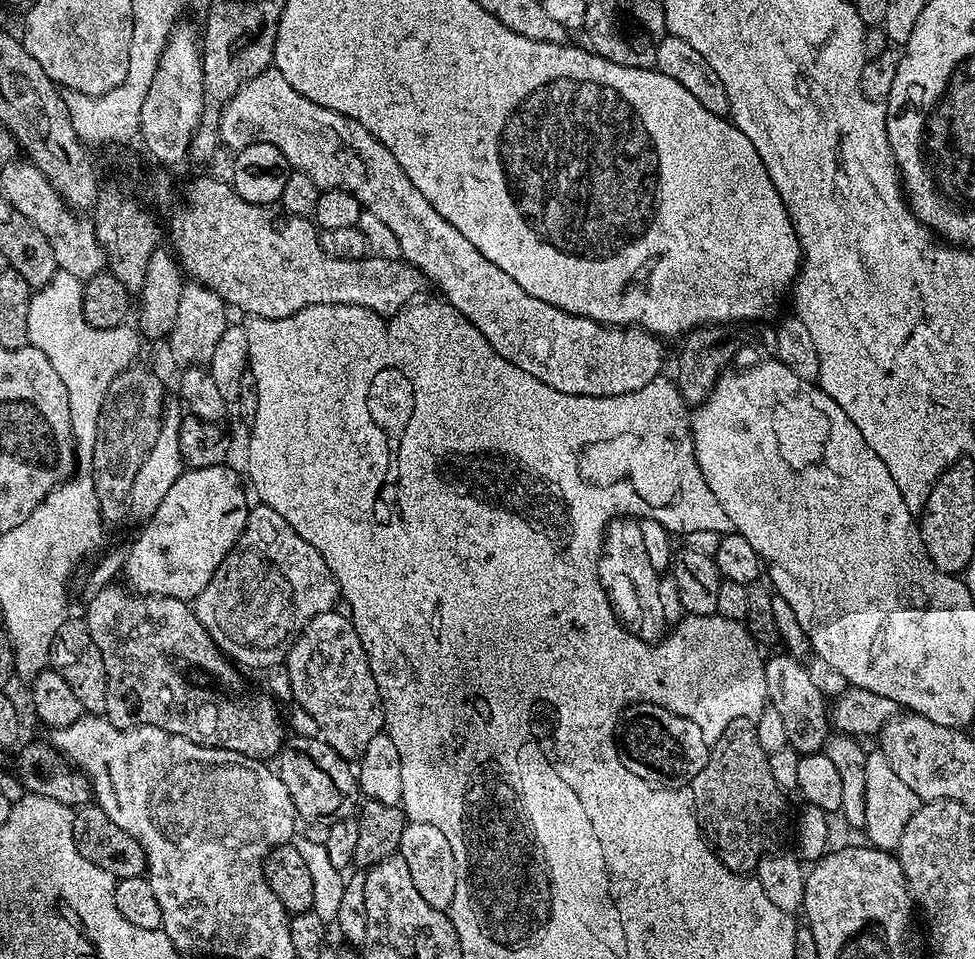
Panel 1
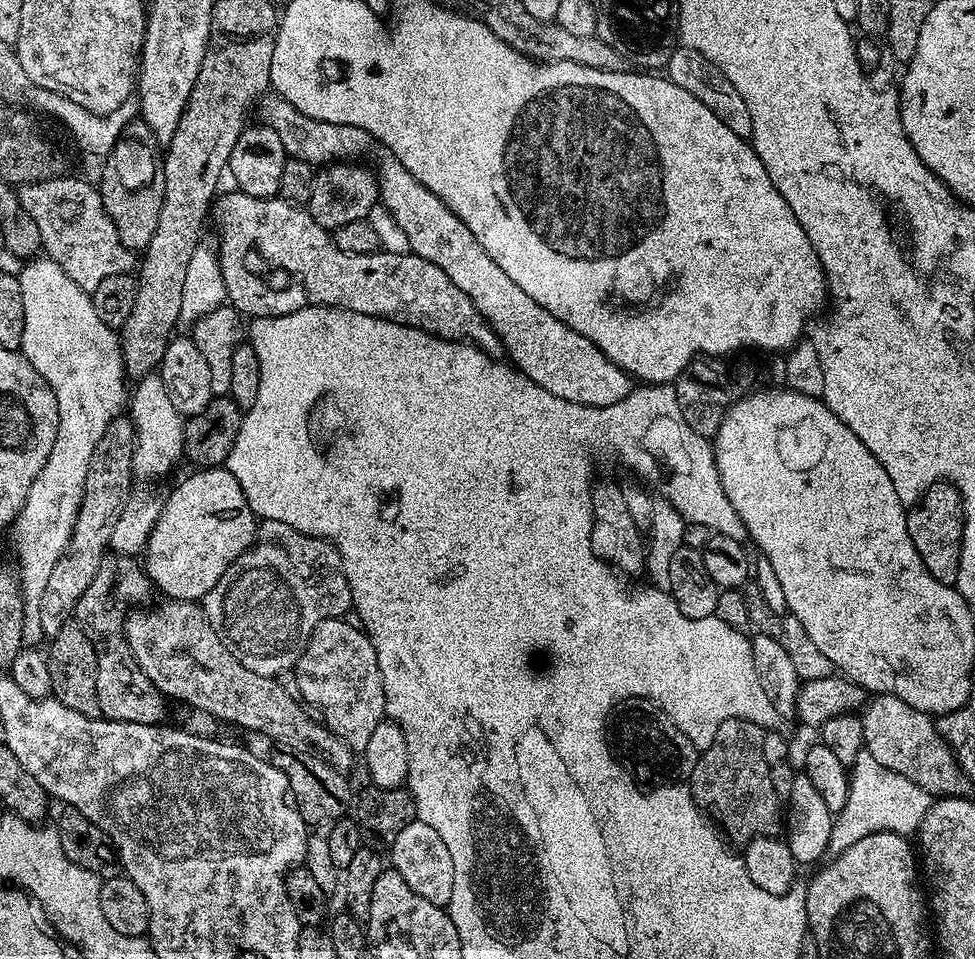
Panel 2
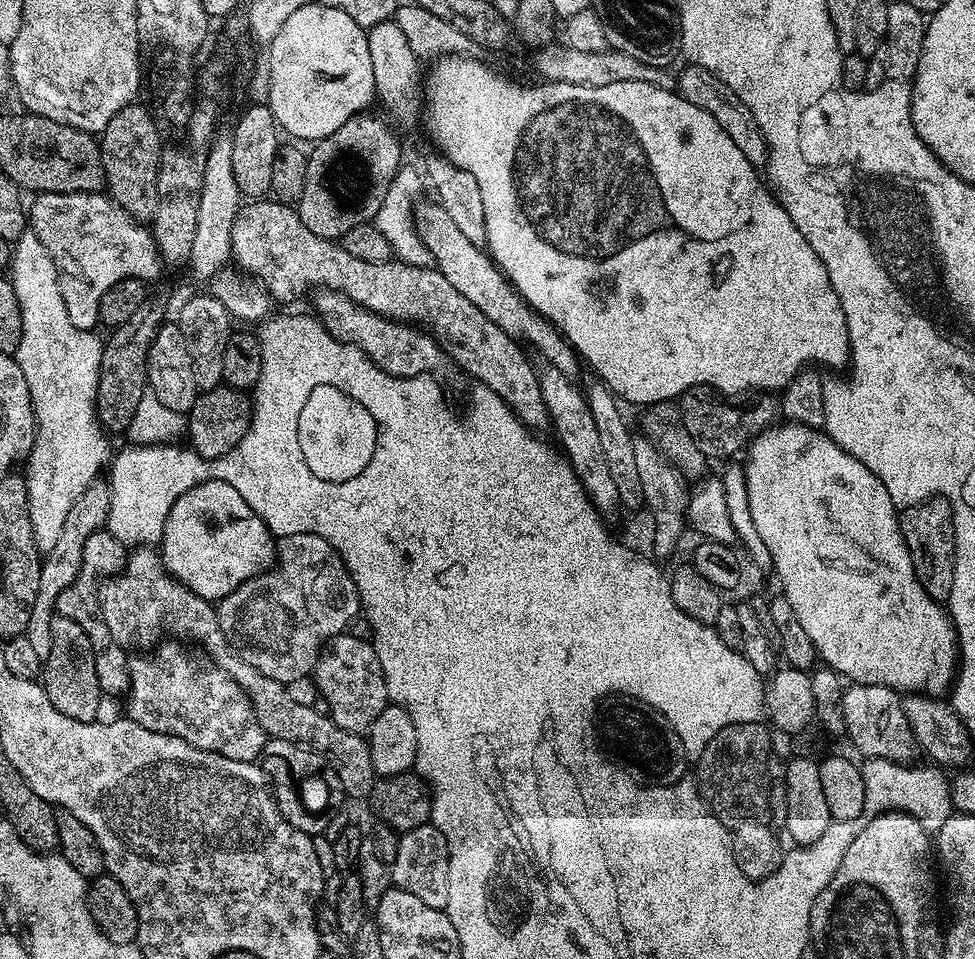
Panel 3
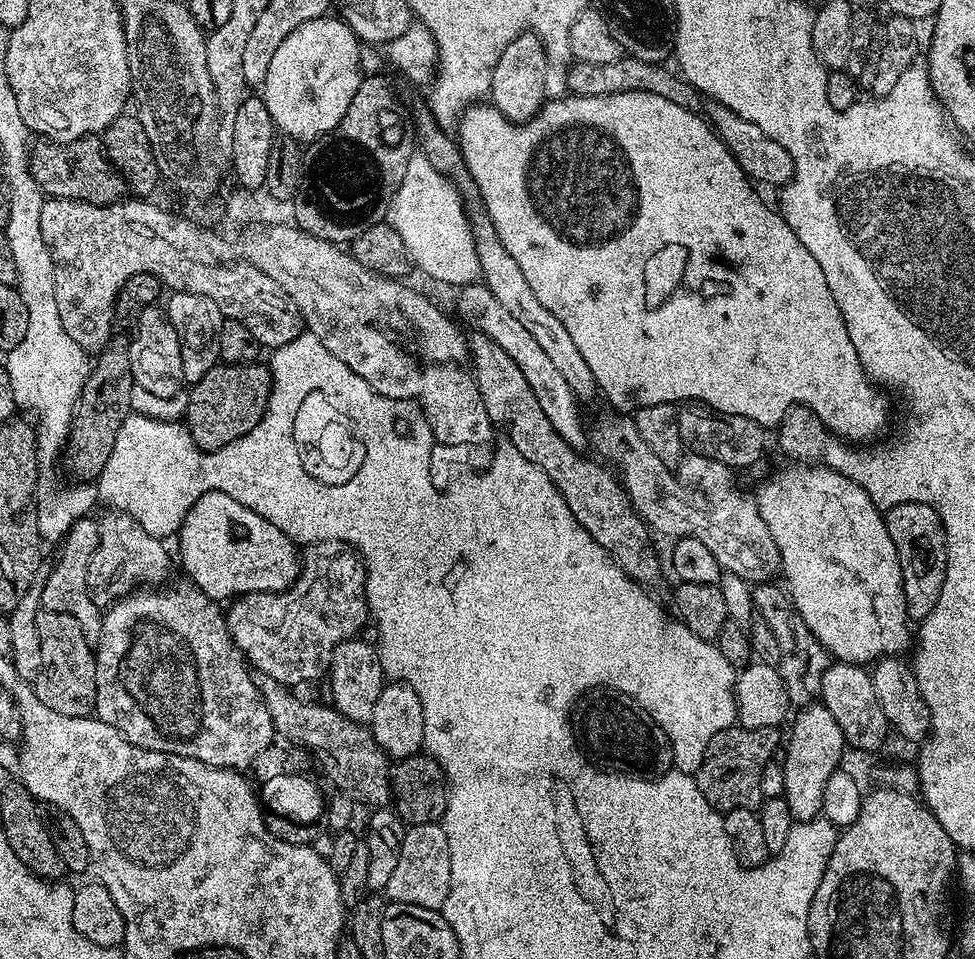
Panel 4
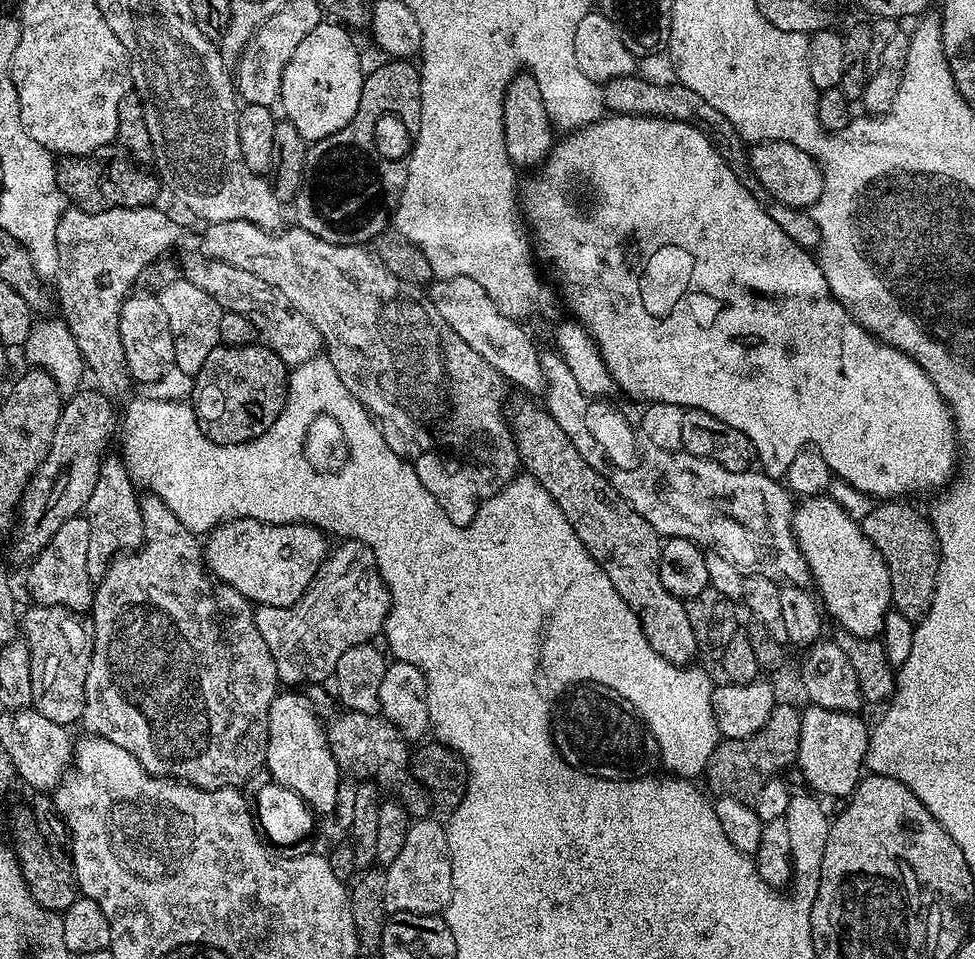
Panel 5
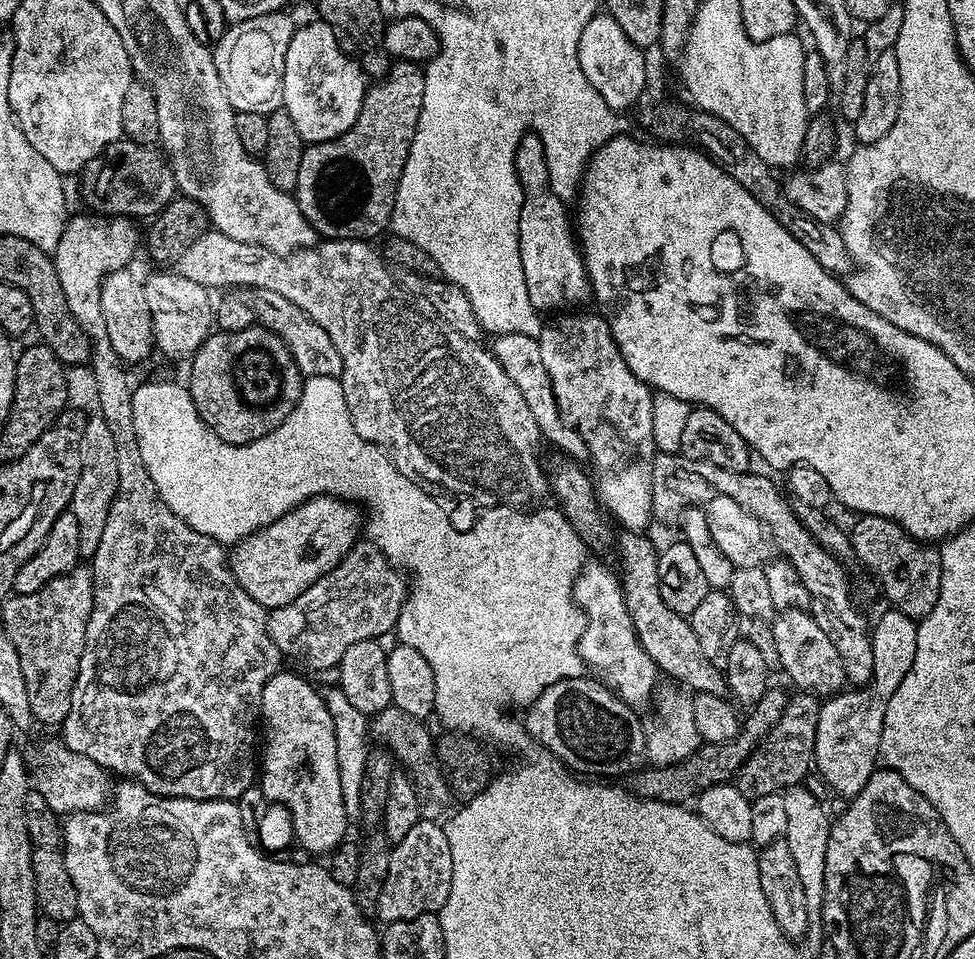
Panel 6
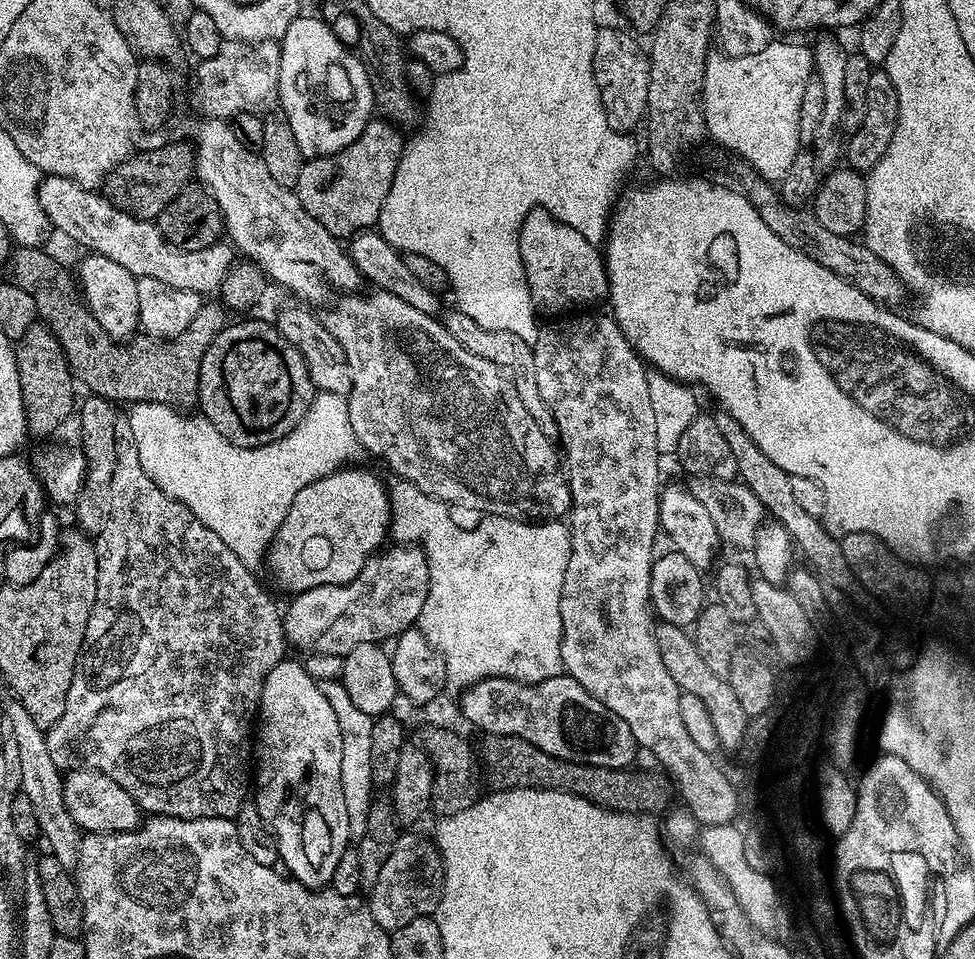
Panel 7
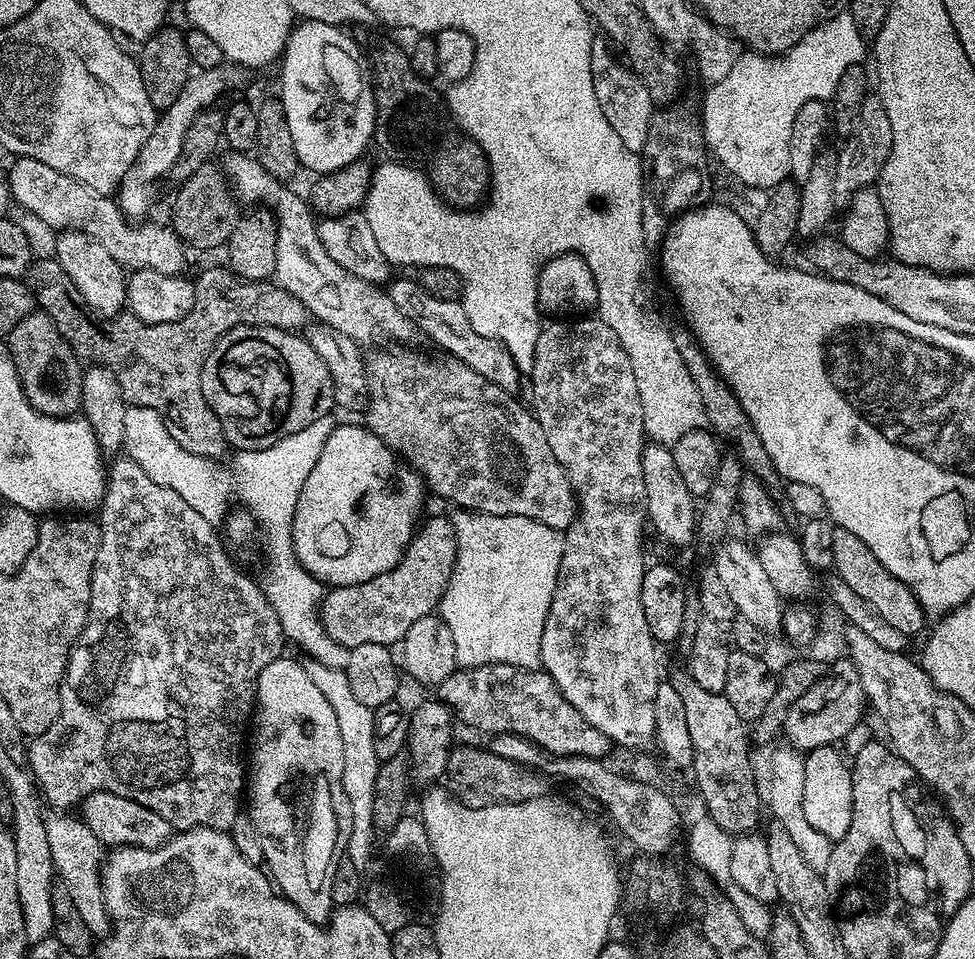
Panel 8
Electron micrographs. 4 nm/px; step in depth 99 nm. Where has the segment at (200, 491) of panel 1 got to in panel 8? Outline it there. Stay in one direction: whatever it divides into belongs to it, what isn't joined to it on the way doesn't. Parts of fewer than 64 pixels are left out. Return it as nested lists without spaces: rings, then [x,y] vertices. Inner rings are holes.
[[[344,424],[341,428],[340,425],[333,427],[331,434],[328,435],[322,446],[322,454],[318,454],[318,462],[314,462],[314,470],[310,470],[310,474],[304,478],[302,490],[296,494],[293,548],[296,551],[298,562],[321,584],[332,588],[345,588],[362,582],[370,582],[370,578],[378,578],[378,574],[386,574],[386,570],[398,566],[398,562],[404,557],[405,550],[408,549],[408,544],[416,534],[418,527],[416,515],[419,514],[420,507],[424,504],[424,492],[426,493],[426,485],[420,479],[420,475],[413,472],[411,468],[402,466],[396,453],[391,452],[386,446],[386,442],[382,442],[382,438],[375,436],[367,426],[360,425],[359,428],[356,424]]]

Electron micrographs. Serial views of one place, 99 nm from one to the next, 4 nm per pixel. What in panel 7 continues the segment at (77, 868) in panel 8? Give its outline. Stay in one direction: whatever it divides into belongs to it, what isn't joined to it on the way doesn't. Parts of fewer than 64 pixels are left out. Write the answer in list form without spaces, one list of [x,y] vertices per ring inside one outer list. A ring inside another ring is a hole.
[[[9,699],[3,715],[12,723],[14,738],[18,741],[18,770],[20,775],[19,791],[26,798],[30,798],[30,806],[34,806],[34,814],[38,818],[40,836],[48,843],[47,851],[62,866],[69,870],[75,869],[78,862],[78,850],[82,839],[82,830],[70,818],[64,801],[64,776],[58,766],[54,766],[50,758],[50,750],[46,750],[46,732],[40,728],[30,714],[26,714],[26,706],[22,706],[16,699]]]

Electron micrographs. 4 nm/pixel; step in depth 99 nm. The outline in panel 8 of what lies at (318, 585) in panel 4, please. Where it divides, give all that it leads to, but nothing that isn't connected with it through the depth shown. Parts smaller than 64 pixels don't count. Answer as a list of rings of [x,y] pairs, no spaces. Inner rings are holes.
[[[447,515],[432,516],[425,524],[423,521],[417,527],[416,534],[408,544],[408,549],[405,550],[404,557],[398,562],[398,566],[386,570],[386,574],[378,574],[378,578],[370,578],[370,582],[362,582],[345,588],[332,588],[323,597],[319,606],[321,625],[330,639],[349,649],[362,646],[366,642],[389,646],[399,645],[404,639],[406,630],[410,630],[410,626],[414,626],[418,618],[431,616],[439,609],[440,599],[454,570],[456,534],[457,529]]]

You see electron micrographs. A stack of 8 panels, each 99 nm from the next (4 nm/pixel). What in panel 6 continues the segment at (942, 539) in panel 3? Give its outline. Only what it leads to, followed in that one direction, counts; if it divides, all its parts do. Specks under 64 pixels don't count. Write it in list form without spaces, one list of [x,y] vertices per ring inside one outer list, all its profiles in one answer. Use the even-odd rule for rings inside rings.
[[[860,516],[850,529],[852,552],[876,575],[888,604],[919,622],[938,602],[942,586],[942,558],[939,547],[916,540],[896,520],[881,516]]]

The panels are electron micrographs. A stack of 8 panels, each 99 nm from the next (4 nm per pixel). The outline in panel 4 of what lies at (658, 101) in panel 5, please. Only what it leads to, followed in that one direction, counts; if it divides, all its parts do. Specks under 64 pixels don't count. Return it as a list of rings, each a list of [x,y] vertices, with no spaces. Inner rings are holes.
[[[624,54],[620,59],[605,64],[573,63],[568,70],[568,92],[573,96],[609,96],[619,92],[642,90],[650,94],[658,94],[662,98],[670,98],[670,102],[678,102],[678,106],[699,109],[702,101],[701,93],[697,92],[683,76],[672,72],[663,63],[651,64],[633,56]]]

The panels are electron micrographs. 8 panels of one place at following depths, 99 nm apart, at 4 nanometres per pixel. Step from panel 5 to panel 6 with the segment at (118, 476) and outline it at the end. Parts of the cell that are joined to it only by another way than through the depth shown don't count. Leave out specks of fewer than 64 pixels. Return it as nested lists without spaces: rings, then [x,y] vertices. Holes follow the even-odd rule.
[[[92,414],[84,421],[84,433],[80,443],[80,473],[78,486],[74,486],[74,494],[70,511],[78,518],[78,542],[80,555],[90,558],[98,550],[98,542],[102,542],[102,530],[106,530],[106,518],[114,498],[118,494],[118,458],[114,451],[114,437],[106,422],[98,414]]]

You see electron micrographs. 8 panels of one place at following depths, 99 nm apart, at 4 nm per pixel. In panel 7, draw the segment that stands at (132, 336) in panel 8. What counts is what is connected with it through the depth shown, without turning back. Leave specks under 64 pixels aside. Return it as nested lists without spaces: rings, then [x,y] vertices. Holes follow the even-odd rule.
[[[13,247],[6,265],[6,271],[8,271],[6,276],[19,288],[26,290],[26,294],[30,294],[30,298],[34,298],[37,317],[42,321],[43,327],[51,330],[54,338],[58,338],[68,363],[68,369],[72,372],[73,381],[77,385],[85,384],[89,388],[87,391],[93,396],[101,396],[113,402],[125,400],[125,405],[128,406],[154,402],[155,404],[168,404],[177,410],[191,409],[188,407],[191,404],[193,407],[197,403],[200,394],[202,358],[206,354],[206,350],[210,350],[210,342],[214,342],[214,338],[218,338],[218,334],[230,320],[224,305],[219,302],[201,303],[198,314],[194,314],[194,322],[190,322],[190,326],[186,326],[186,330],[182,330],[182,334],[178,334],[172,340],[153,340],[150,336],[140,334],[127,342],[121,342],[110,334],[106,334],[106,330],[102,330],[102,326],[98,326],[98,318],[94,318],[94,314],[84,303],[73,273],[71,276],[50,253],[44,251],[48,250],[43,247]]]

